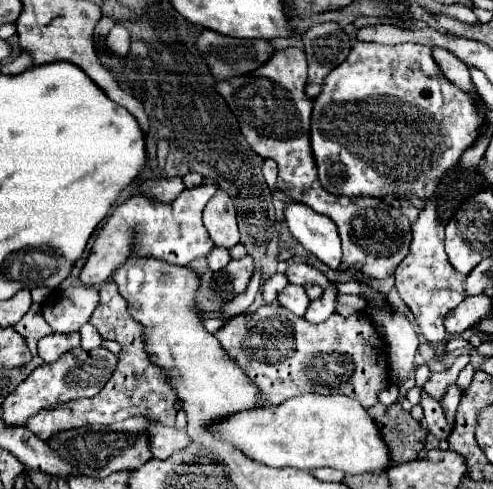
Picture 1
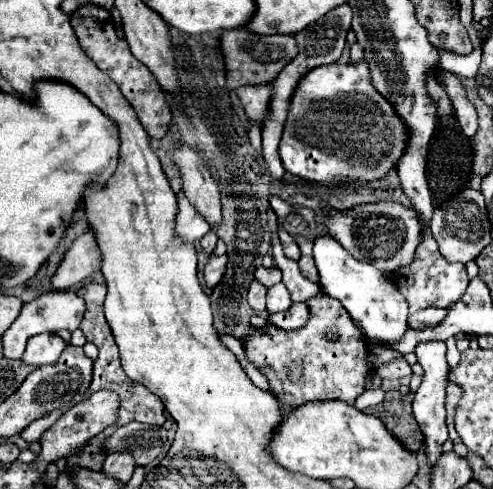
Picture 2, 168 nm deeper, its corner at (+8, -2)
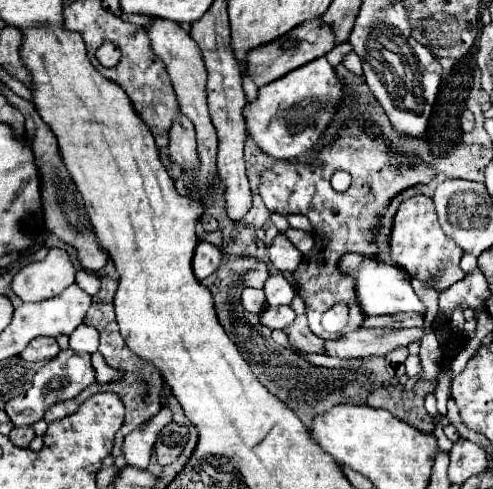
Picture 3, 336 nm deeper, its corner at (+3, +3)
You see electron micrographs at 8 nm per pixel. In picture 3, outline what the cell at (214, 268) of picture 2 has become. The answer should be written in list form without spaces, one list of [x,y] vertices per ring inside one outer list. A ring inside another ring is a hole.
[[[199,242],[195,252],[193,252],[193,272],[199,280],[207,278],[209,274],[213,274],[221,264],[221,252],[217,246],[207,244],[207,242]]]

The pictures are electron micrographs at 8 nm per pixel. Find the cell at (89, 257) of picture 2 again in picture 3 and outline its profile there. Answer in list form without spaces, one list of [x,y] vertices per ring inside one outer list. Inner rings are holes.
[[[51,248],[41,262],[23,266],[11,282],[11,290],[23,302],[41,302],[57,296],[75,282],[75,264],[65,250]]]

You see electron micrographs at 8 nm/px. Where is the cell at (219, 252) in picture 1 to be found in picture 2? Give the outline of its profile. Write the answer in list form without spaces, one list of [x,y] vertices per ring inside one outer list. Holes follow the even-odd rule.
[[[208,231],[206,235],[204,235],[204,239],[200,241],[200,247],[202,247],[202,251],[210,257],[212,253],[214,253],[214,247],[216,247],[216,241],[218,241],[218,235],[214,233],[214,231]]]

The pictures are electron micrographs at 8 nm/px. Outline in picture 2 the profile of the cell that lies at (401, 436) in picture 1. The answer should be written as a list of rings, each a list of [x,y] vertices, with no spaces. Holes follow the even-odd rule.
[[[386,391],[386,399],[380,405],[366,409],[366,413],[376,415],[402,445],[416,453],[424,437],[412,415],[410,401],[410,397],[402,397],[398,391]]]

